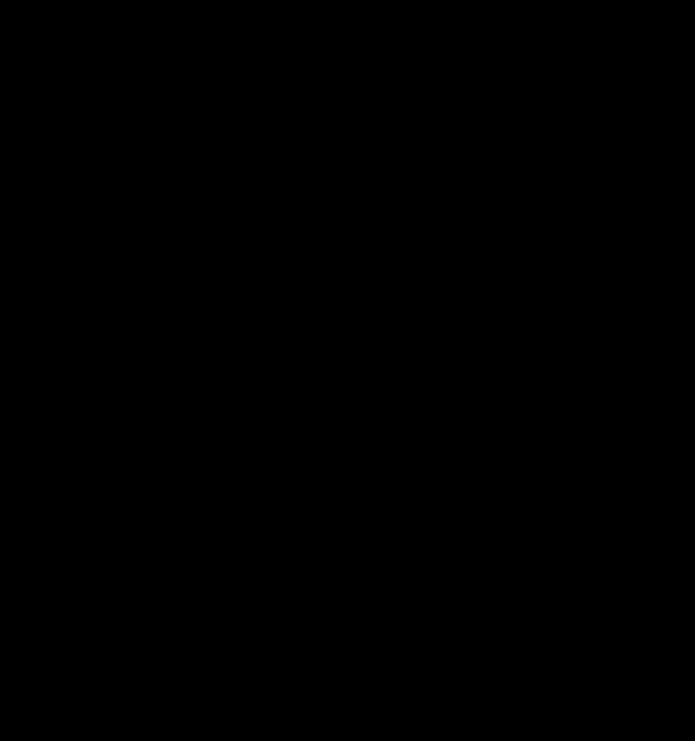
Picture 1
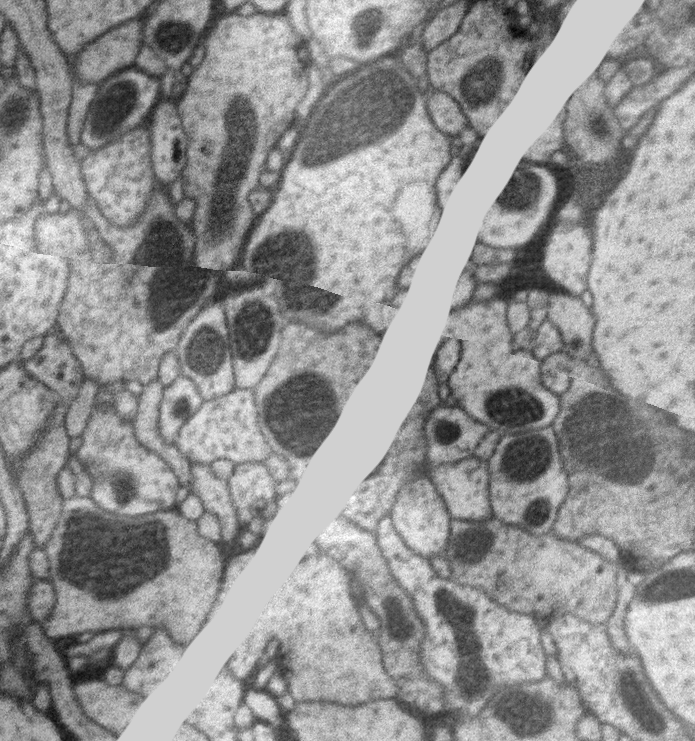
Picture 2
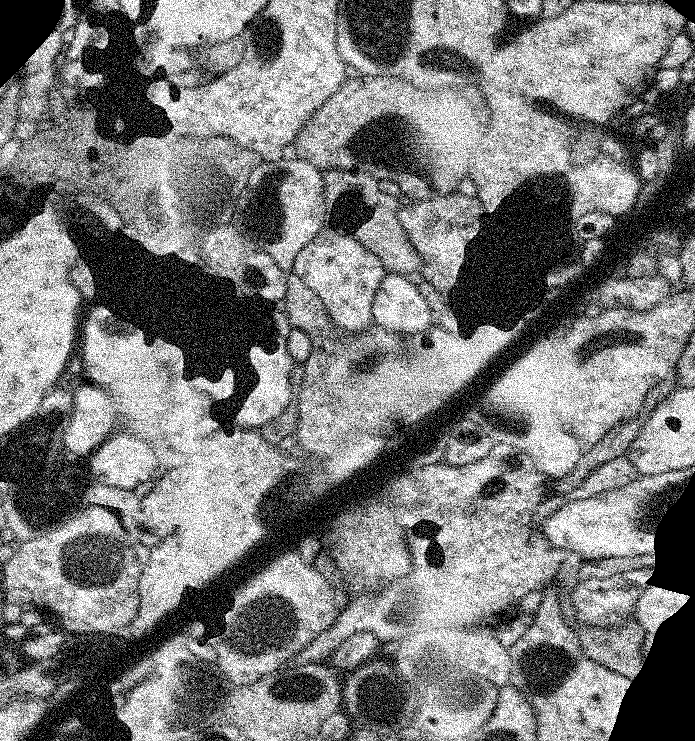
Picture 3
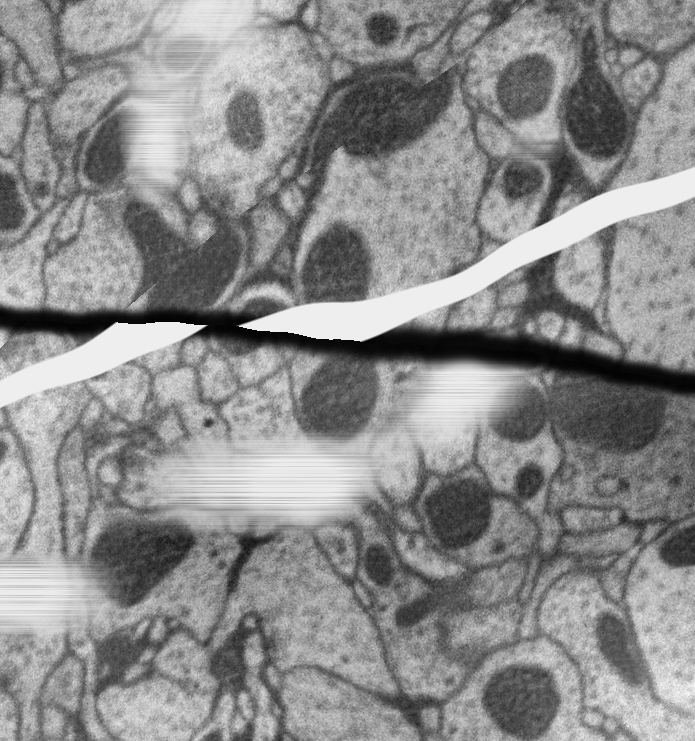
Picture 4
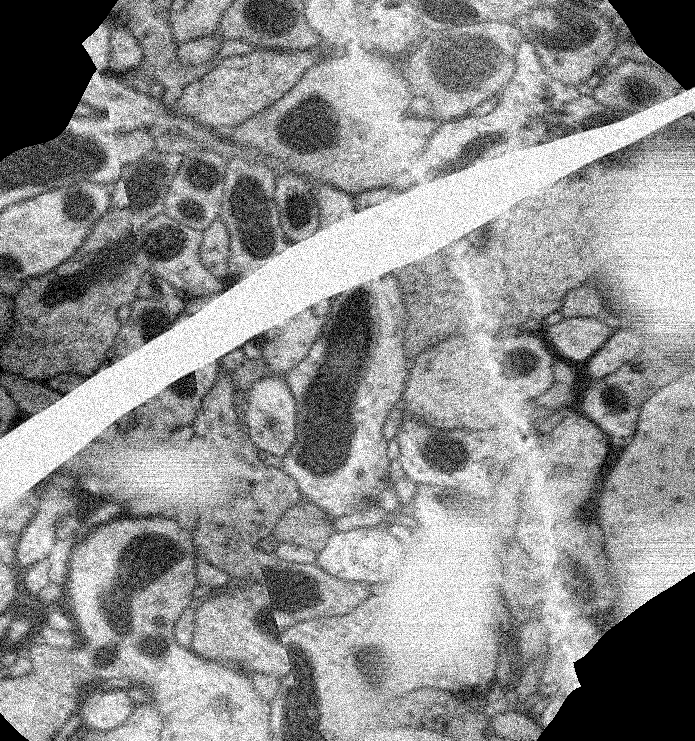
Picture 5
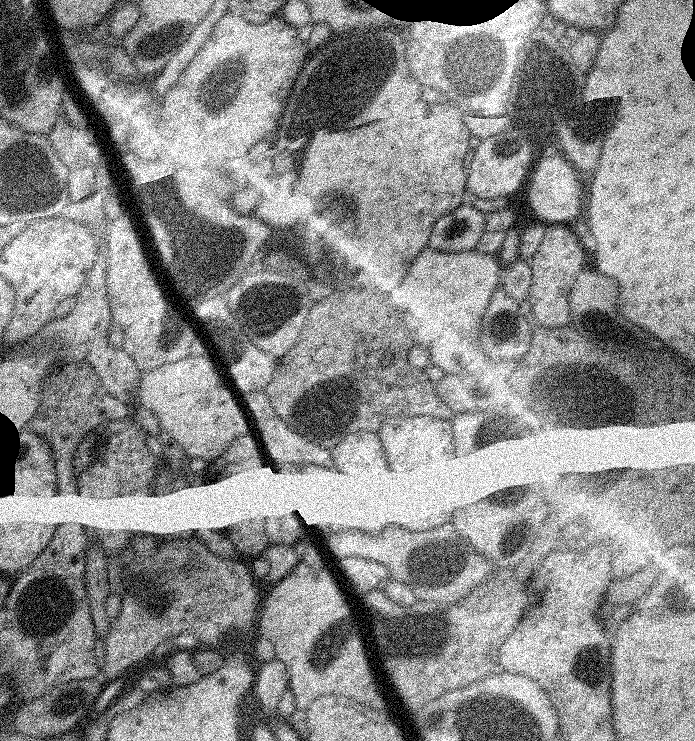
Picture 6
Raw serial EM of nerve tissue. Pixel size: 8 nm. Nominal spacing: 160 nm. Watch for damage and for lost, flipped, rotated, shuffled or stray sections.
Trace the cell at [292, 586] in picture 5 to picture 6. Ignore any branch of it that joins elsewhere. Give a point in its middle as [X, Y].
[402, 657]

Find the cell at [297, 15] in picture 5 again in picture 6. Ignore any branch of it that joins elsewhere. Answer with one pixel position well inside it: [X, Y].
[81, 147]

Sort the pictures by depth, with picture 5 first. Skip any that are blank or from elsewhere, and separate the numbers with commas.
5, 3, 6, 4, 2

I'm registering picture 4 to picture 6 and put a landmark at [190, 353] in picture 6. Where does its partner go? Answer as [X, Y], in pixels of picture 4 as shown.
[174, 352]

